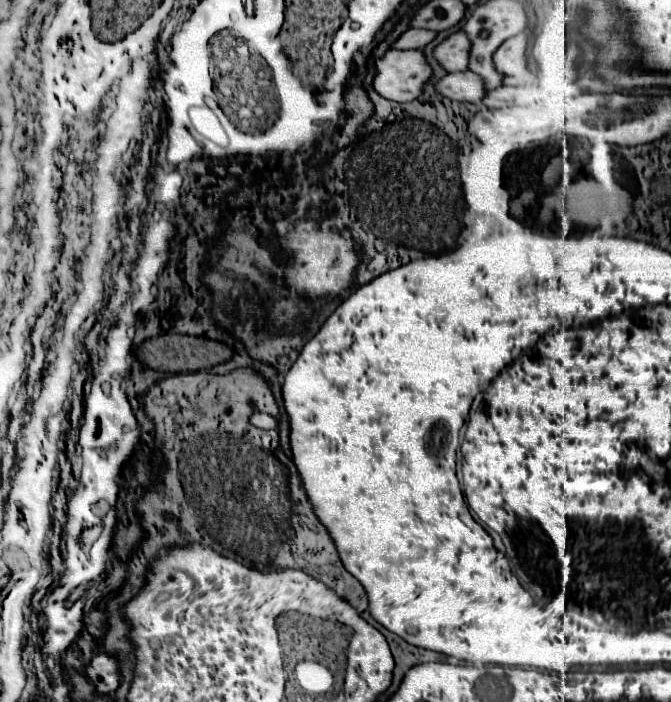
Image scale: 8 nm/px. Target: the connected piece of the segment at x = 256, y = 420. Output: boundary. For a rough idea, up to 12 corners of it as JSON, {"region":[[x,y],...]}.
{"region":[[252,414],[252,426],[276,428],[278,422],[268,414]]}

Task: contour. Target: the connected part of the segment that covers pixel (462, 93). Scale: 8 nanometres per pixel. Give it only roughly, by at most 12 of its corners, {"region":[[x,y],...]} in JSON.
{"region":[[470,70],[440,78],[436,92],[448,100],[478,102],[486,88]]}

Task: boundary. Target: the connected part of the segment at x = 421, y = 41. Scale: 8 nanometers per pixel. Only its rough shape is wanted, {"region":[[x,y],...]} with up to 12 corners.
{"region":[[410,28],[392,44],[396,50],[422,50],[436,32]]}

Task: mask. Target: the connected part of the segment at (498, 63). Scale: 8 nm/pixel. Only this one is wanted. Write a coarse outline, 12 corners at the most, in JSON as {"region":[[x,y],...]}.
{"region":[[516,34],[494,54],[502,84],[530,80],[526,34]]}

